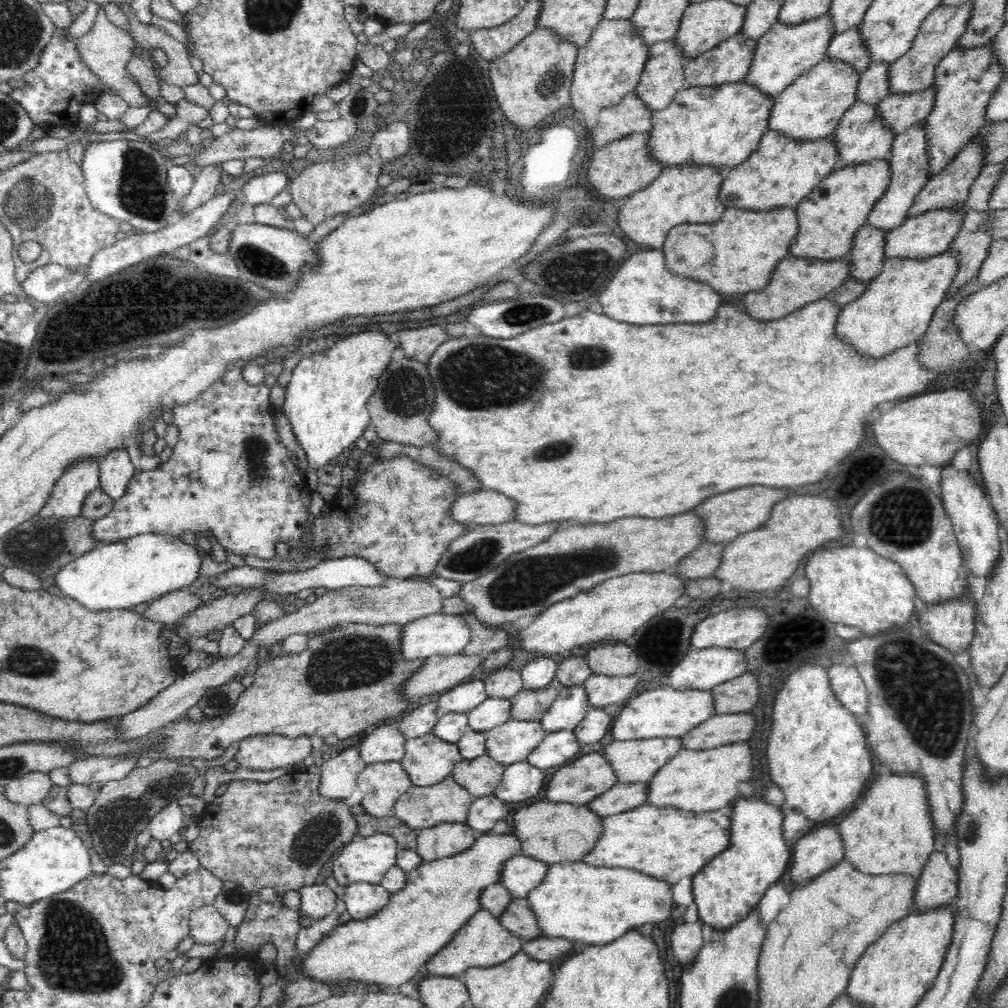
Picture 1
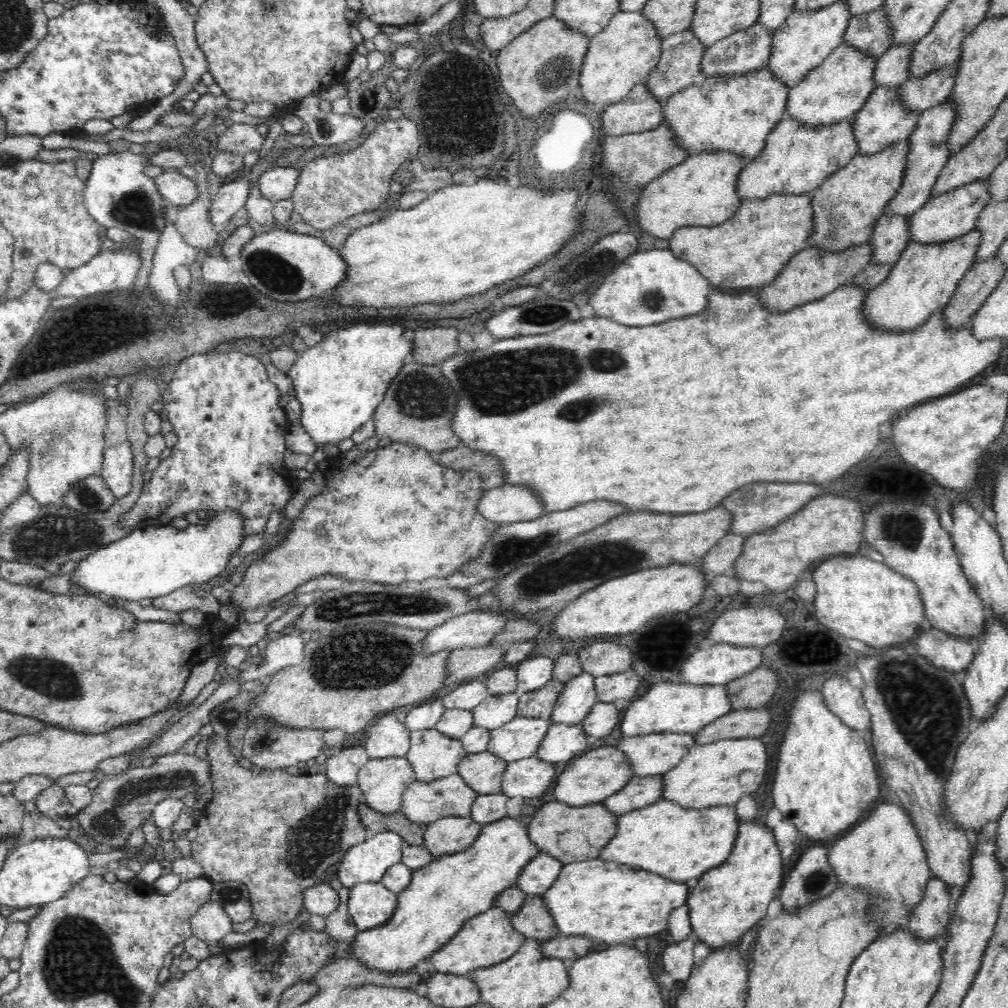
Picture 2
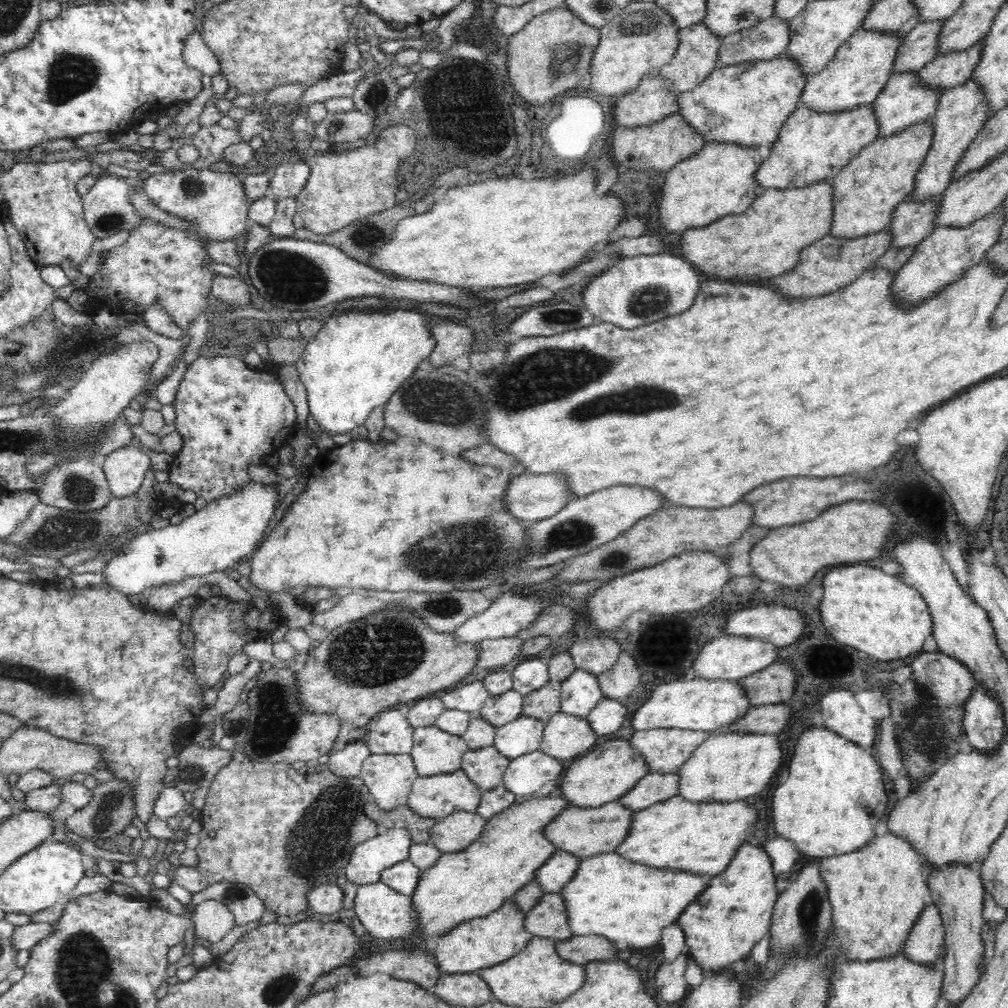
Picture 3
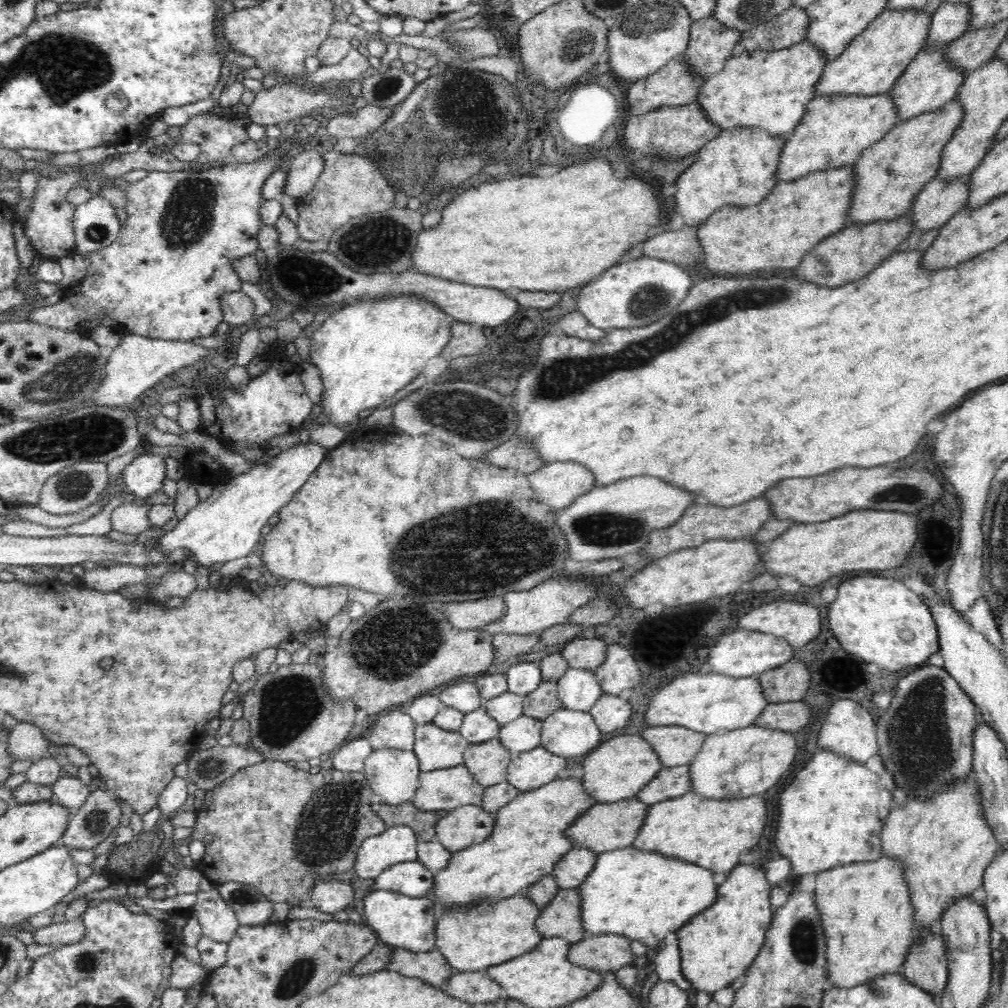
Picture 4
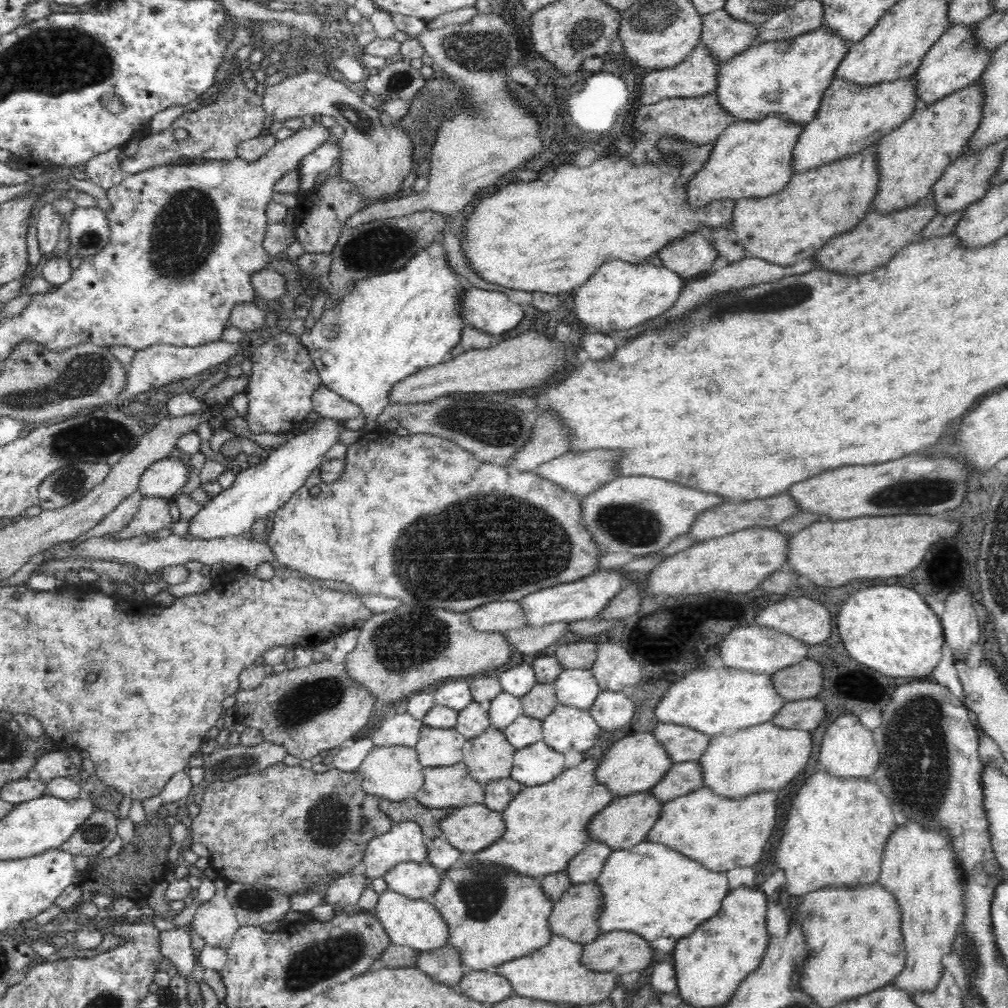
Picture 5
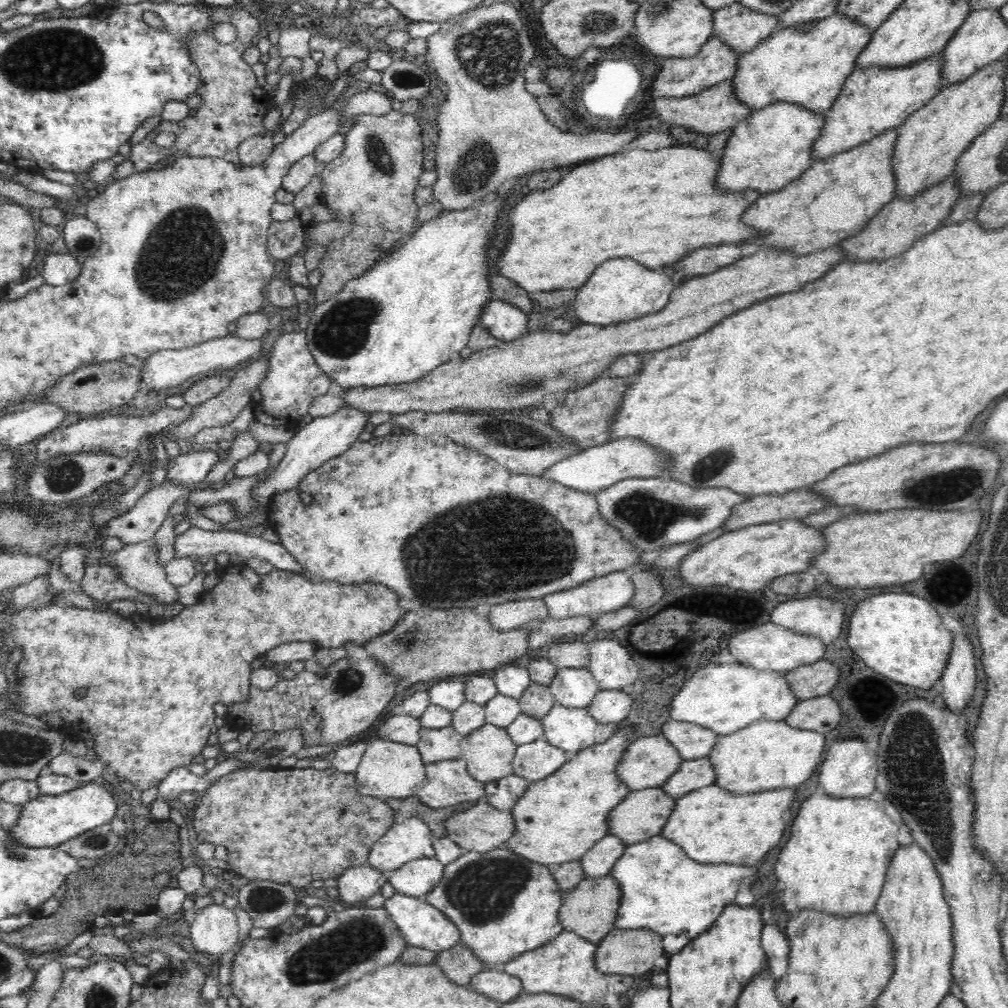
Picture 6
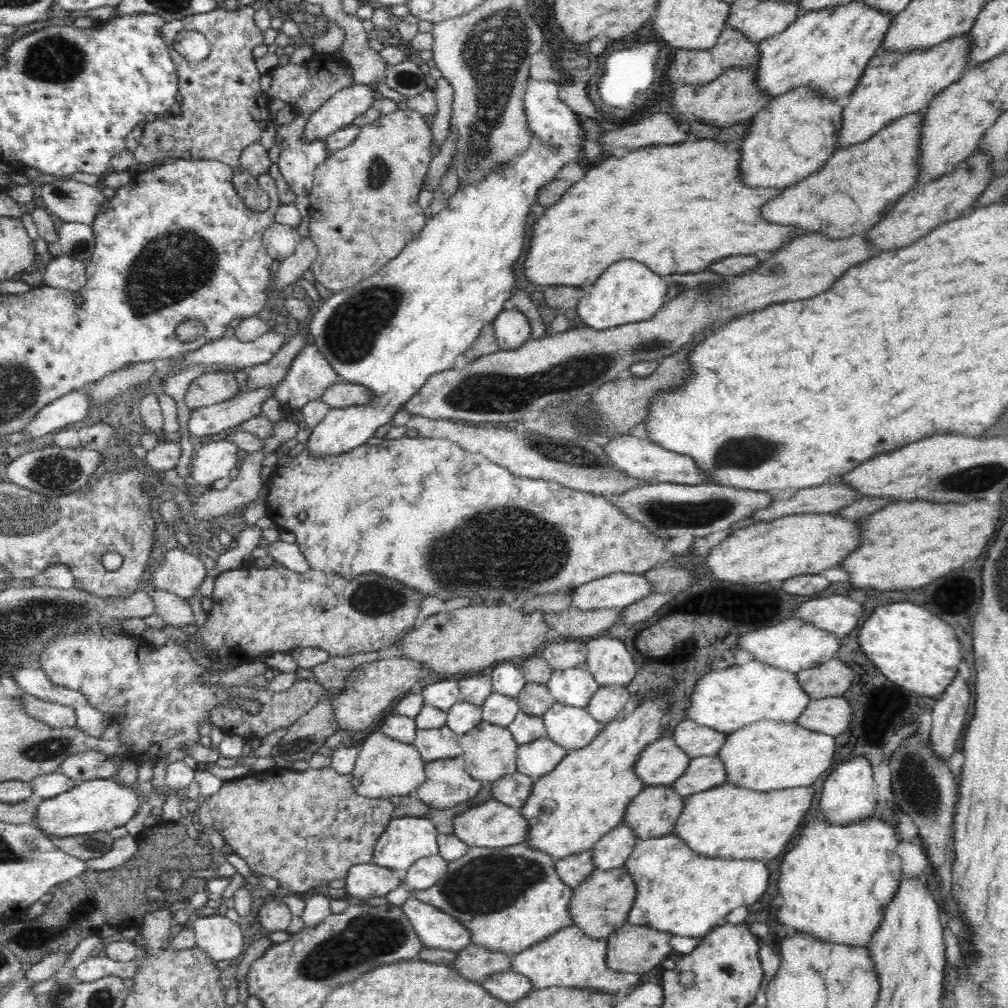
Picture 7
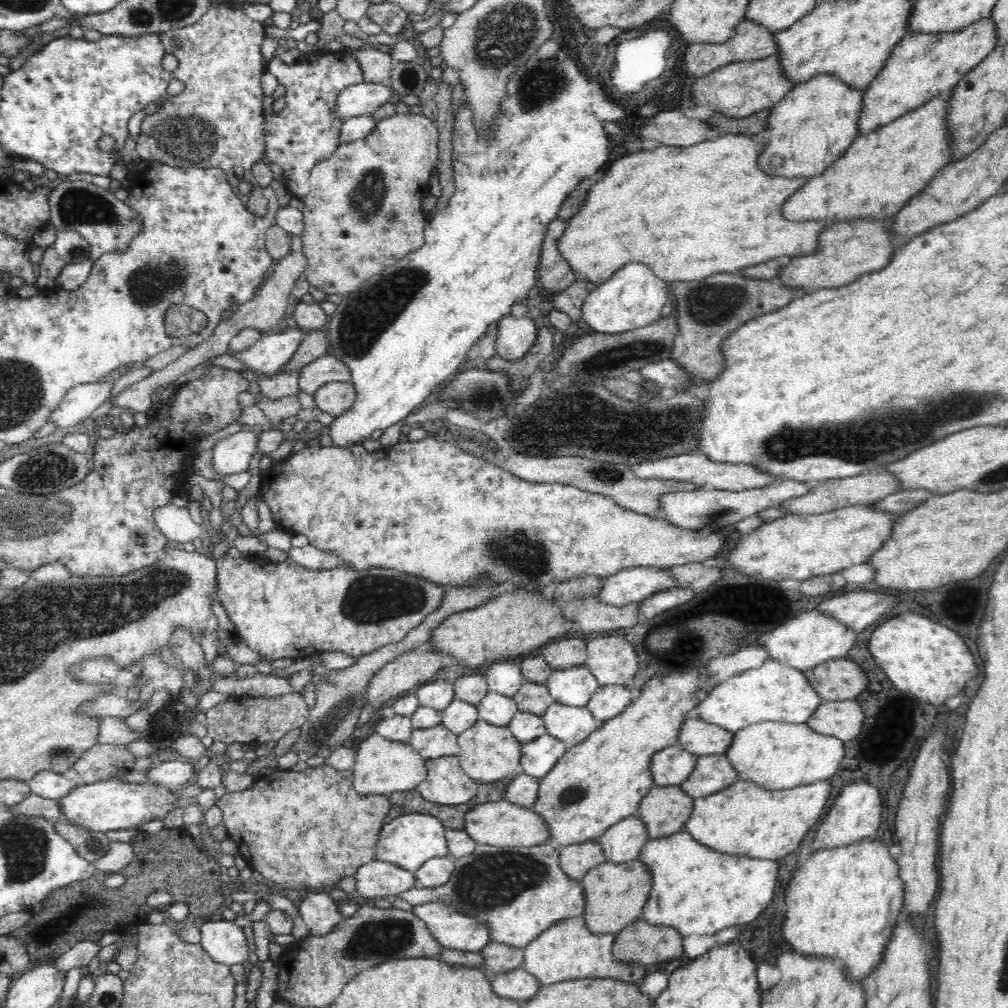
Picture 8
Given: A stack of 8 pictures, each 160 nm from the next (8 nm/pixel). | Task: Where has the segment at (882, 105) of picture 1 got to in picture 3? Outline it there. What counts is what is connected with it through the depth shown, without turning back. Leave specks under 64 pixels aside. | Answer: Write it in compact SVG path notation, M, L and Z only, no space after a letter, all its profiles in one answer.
M983 38L960 52L936 56L932 62L917 71L917 79L926 86L947 91L971 80L980 60Z

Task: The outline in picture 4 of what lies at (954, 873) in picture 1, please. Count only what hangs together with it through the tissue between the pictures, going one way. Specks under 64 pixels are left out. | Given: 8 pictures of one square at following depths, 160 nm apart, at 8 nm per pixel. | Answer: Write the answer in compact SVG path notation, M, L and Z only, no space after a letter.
M930 933L925 941L915 940L910 945L901 970L906 981L940 1000L949 982L948 964L943 938L937 933Z

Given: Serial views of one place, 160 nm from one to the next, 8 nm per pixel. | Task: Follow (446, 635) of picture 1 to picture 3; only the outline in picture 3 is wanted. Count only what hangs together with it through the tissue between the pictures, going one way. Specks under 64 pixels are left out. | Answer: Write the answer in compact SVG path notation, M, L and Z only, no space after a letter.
M512 589L504 592L504 596L496 598L491 606L480 614L473 615L469 620L457 626L451 633L458 643L480 643L486 639L504 638L515 636L520 630L530 626L544 610L548 602L542 598L530 598L530 596L518 596Z

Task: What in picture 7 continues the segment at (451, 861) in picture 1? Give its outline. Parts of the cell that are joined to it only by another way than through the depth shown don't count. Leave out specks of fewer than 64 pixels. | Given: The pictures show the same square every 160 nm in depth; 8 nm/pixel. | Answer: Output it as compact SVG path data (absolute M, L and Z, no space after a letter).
M660 696L654 700L646 700L644 704L628 713L624 720L610 721L606 729L588 746L569 751L554 770L537 778L532 794L520 808L529 822L529 834L524 843L557 860L570 854L578 854L579 851L592 850L593 844L596 844L602 835L620 825L630 802L646 788L646 784L637 777L636 764L643 750L651 742L657 741L660 736L664 737L660 728L660 718L664 716L666 706L668 702Z

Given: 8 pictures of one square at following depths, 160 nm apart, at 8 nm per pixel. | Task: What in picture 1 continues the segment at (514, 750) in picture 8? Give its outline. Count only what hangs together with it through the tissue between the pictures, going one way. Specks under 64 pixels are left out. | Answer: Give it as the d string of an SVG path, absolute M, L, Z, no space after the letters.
M486 754L464 759L453 770L454 780L474 798L490 795L500 784L507 765L496 762Z

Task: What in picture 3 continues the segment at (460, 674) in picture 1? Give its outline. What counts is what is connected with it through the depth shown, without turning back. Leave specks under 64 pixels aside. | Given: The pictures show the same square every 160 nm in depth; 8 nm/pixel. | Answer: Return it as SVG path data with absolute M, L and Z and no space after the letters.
M515 636L486 639L481 641L481 657L478 664L464 677L458 686L464 686L472 680L484 680L490 672L494 672L498 666L504 666L519 656L524 640Z

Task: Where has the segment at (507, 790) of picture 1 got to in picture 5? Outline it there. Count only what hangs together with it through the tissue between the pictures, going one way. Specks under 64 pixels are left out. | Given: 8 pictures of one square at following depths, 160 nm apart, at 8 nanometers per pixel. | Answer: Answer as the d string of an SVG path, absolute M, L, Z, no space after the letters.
M538 741L517 749L514 753L511 777L530 787L550 782L564 770L564 753L550 748L544 741Z

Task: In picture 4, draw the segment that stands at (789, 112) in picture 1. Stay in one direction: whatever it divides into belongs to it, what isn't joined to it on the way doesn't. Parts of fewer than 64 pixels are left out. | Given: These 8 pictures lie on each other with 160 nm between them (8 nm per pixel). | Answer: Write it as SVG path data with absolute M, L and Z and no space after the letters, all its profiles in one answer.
M884 10L834 60L818 79L817 96L878 95L890 92L898 77L921 52L932 14L917 10Z

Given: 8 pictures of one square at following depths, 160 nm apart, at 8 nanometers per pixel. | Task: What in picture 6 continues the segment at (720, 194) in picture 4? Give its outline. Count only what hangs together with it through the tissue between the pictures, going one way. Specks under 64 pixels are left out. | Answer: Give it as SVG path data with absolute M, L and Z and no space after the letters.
M776 102L762 109L754 110L737 126L732 127L722 157L722 166L718 170L716 184L718 190L760 190L761 194L773 193L796 181L806 169L814 164L813 142L822 134L826 126L826 112L806 110L800 105L788 102Z

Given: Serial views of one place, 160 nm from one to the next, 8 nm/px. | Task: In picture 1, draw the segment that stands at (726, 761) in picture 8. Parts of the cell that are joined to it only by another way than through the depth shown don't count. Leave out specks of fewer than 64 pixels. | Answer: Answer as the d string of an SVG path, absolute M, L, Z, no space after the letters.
M648 781L616 783L610 790L603 792L585 806L598 816L609 817L644 805L647 790Z

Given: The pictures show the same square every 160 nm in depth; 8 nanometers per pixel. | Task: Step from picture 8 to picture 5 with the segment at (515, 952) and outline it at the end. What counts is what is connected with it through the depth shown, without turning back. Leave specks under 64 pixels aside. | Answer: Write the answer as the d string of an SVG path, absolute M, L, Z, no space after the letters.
M448 944L430 951L419 951L413 966L450 987L455 987L468 972L460 962L457 948Z

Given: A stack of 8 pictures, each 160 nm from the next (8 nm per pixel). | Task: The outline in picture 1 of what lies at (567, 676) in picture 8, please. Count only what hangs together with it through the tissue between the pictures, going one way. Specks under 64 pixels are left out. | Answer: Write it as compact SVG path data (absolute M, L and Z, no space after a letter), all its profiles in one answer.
M584 684L565 687L541 716L539 722L546 733L573 730L584 720L589 708Z

